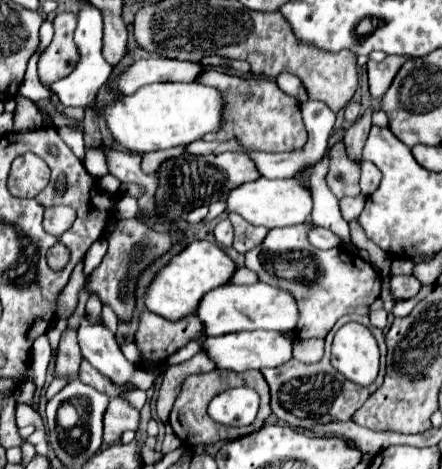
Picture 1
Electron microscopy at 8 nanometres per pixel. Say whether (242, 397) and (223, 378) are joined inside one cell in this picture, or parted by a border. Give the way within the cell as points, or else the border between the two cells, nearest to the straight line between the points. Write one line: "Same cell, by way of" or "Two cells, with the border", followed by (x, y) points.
Two cells, with the border (209, 403), (216, 395), (222, 394), (226, 389), (243, 386), (255, 389), (260, 398), (260, 408), (257, 419), (254, 422)

